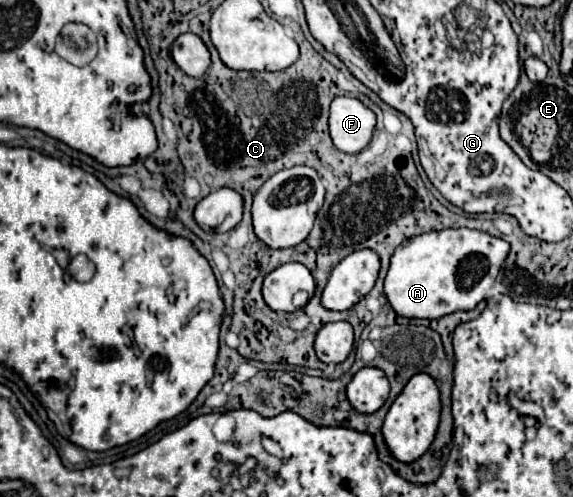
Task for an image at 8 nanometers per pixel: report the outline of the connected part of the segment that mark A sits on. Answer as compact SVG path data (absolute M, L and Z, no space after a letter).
M443 229L407 239L391 257L385 295L397 315L439 319L453 311L475 309L487 297L511 245L477 229Z

